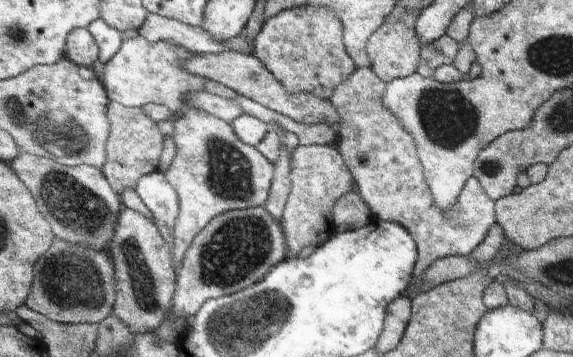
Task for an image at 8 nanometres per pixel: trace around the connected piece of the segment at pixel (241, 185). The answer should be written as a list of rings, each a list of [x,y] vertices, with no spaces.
[[[137,36],[122,42],[121,48],[103,65],[101,83],[110,102],[118,102],[126,107],[139,107],[144,104],[158,104],[167,107],[171,113],[179,113],[179,121],[174,122],[171,136],[176,144],[175,158],[164,174],[167,182],[175,189],[180,202],[180,213],[174,229],[179,241],[192,243],[193,239],[220,214],[230,210],[245,210],[265,206],[268,192],[274,177],[274,164],[268,161],[257,149],[242,143],[231,128],[231,121],[244,114],[236,101],[224,99],[205,92],[205,77],[191,75],[183,69],[183,63],[195,53],[169,45],[167,41],[151,43],[145,37]]]

